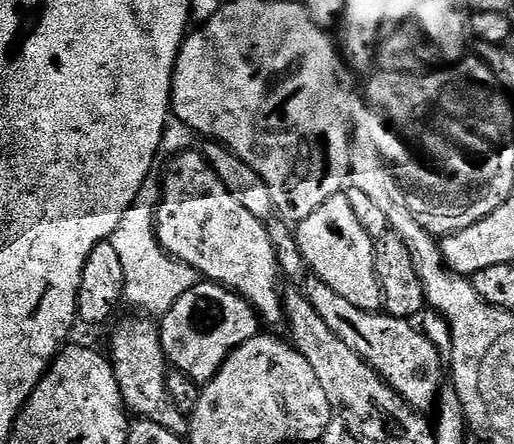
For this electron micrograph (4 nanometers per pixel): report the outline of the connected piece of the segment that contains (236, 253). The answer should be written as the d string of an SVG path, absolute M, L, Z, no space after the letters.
M189 150L186 152L178 152L175 156L167 161L168 169L164 172L164 180L162 179L162 187L160 190L160 203L156 205L156 237L158 242L165 250L170 253L176 260L181 260L186 266L190 266L205 281L212 281L223 287L236 292L242 298L246 298L246 302L252 304L254 311L260 315L261 321L265 325L284 324L284 298L282 295L282 287L280 288L280 264L276 261L276 248L272 245L272 236L268 233L269 225L265 221L254 218L254 214L250 214L242 205L230 195L230 190L226 190L226 186L222 186L222 182L218 178L218 174L214 174L214 170L208 165L208 161L204 159L199 151Z

